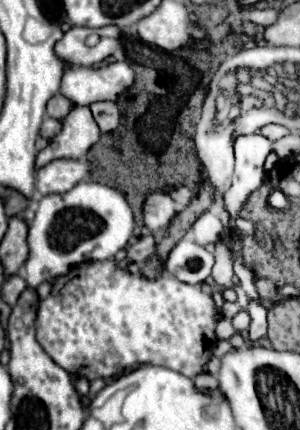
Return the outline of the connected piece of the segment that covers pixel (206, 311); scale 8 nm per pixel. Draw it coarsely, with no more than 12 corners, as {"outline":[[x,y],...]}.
{"outline":[[90,262],[54,280],[36,340],[72,376],[206,370],[200,286]]}

